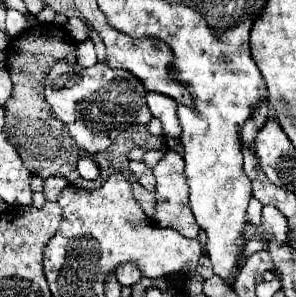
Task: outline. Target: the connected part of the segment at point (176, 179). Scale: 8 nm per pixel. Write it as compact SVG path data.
M167 150L165 156L153 168L153 174L157 180L155 222L163 228L173 228L187 238L195 238L199 232L199 226L187 204L189 188L183 176L181 152Z

